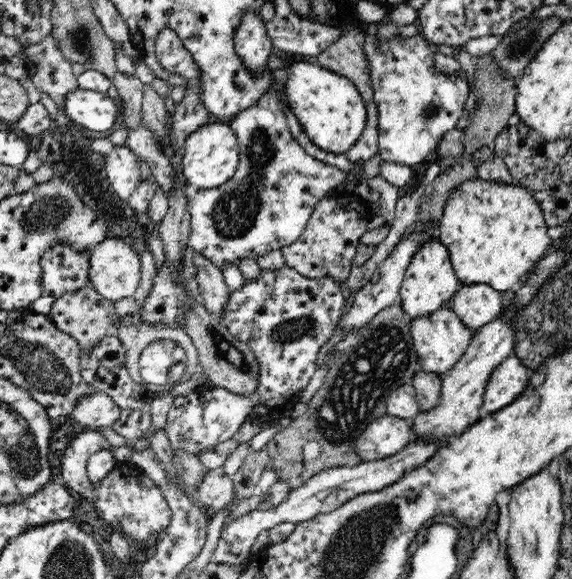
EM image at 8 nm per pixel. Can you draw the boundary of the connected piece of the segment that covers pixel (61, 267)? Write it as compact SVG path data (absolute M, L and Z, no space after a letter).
M55 245L43 254L40 260L42 266L43 294L29 306L31 312L37 315L48 315L55 299L66 292L84 288L89 282L90 256L87 253L77 252L65 245Z

